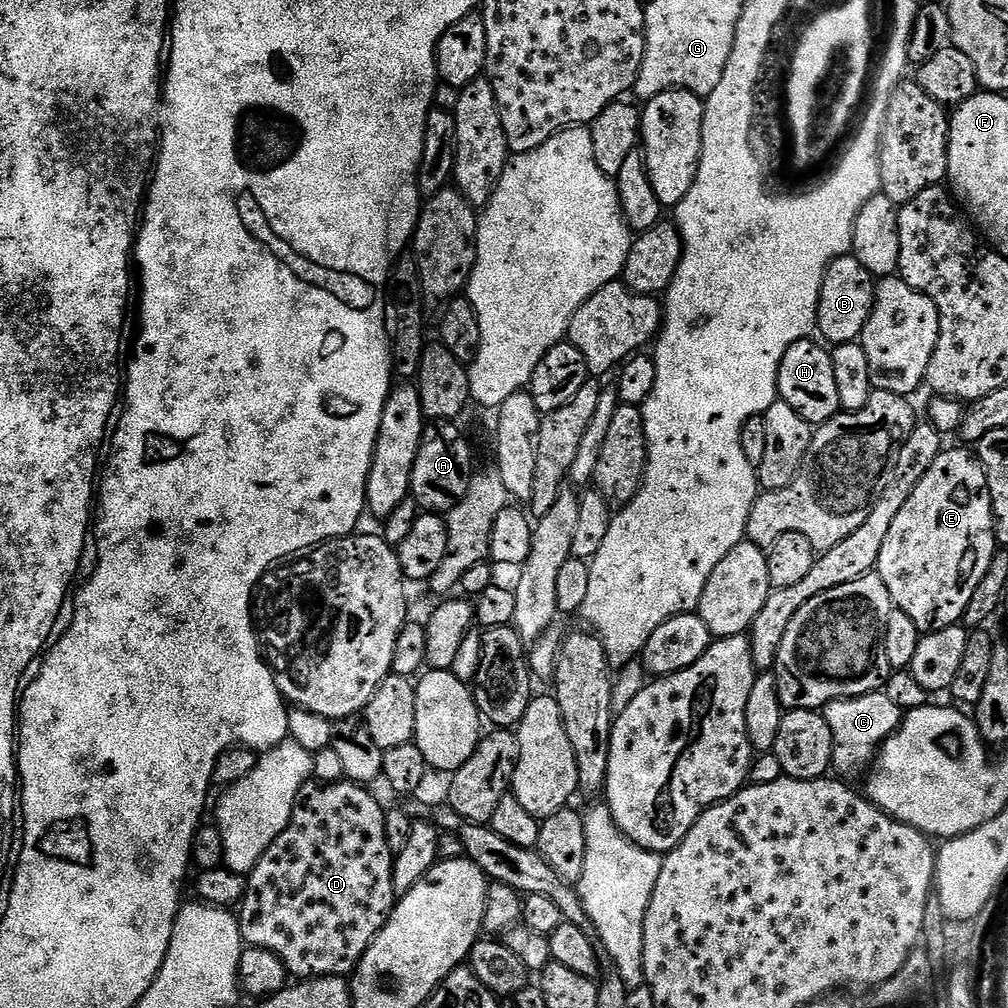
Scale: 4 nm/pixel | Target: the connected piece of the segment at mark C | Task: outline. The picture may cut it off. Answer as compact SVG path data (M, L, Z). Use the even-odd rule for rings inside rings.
M883 690L835 700L824 705L822 711L832 735L832 768L840 771L837 773L844 778L862 771L864 767L867 769L873 763L874 753L899 728L902 719L901 708L894 706Z

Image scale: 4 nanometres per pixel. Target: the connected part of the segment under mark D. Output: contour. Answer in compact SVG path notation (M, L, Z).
M345 778L336 784L321 784L319 782L305 784L296 795L294 810L290 814L290 822L286 826L286 830L282 830L282 834L278 834L278 838L269 846L266 854L262 854L262 858L258 858L258 866L254 866L254 870L247 873L248 889L238 905L240 933L245 945L253 948L265 948L278 954L278 958L286 966L289 977L292 978L347 977L355 969L357 962L364 957L364 952L372 945L373 938L384 929L384 923L388 921L388 914L398 899L392 877L394 854L386 842L385 811L385 808L374 802L374 798L368 793L368 789L363 783L352 783Z

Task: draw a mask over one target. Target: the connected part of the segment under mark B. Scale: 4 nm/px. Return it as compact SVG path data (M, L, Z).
M854 254L840 256L828 263L818 298L816 327L819 335L824 335L823 339L829 345L854 344L859 341L872 313L877 283L877 277L872 276L870 270L866 270L866 266L862 266Z

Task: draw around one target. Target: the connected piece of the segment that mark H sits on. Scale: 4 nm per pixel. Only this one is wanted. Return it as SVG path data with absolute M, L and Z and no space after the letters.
M809 338L794 342L794 346L790 346L790 350L786 350L786 354L782 354L782 366L778 366L776 390L779 399L785 400L790 406L794 406L794 410L798 410L798 414L802 414L802 418L806 418L808 424L819 426L825 424L827 420L839 416L842 409L838 398L838 386L834 379L834 362L831 351L823 343L820 343L821 345L815 344L814 341L815 339Z

